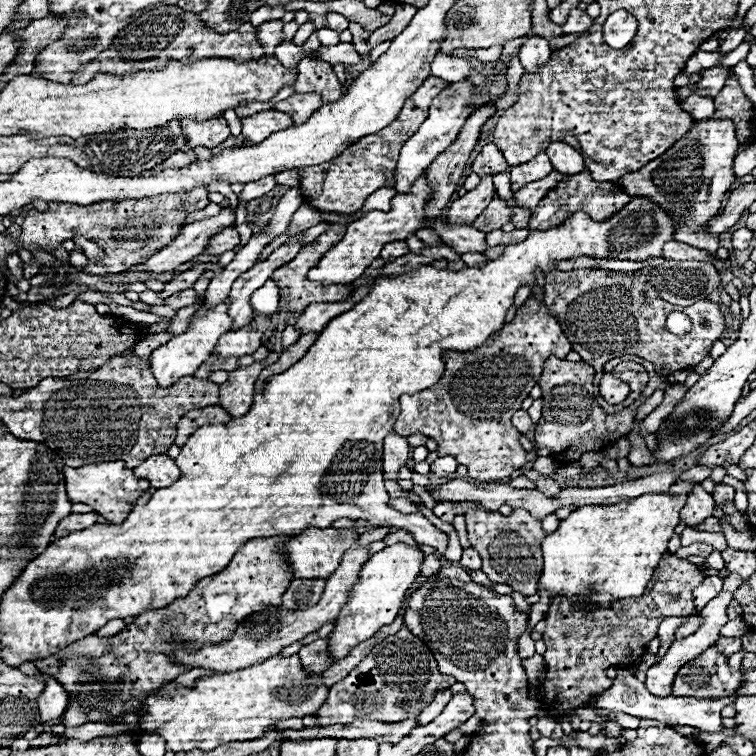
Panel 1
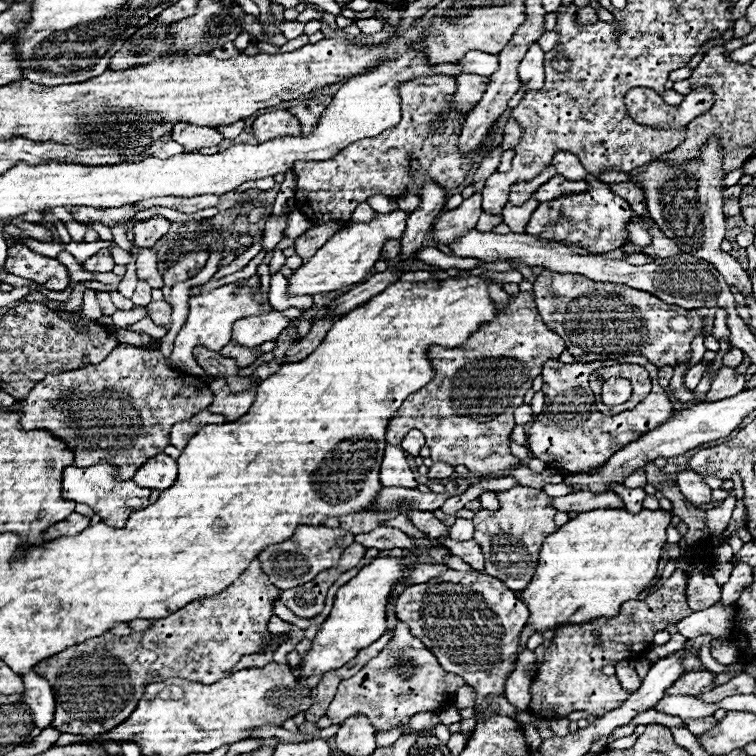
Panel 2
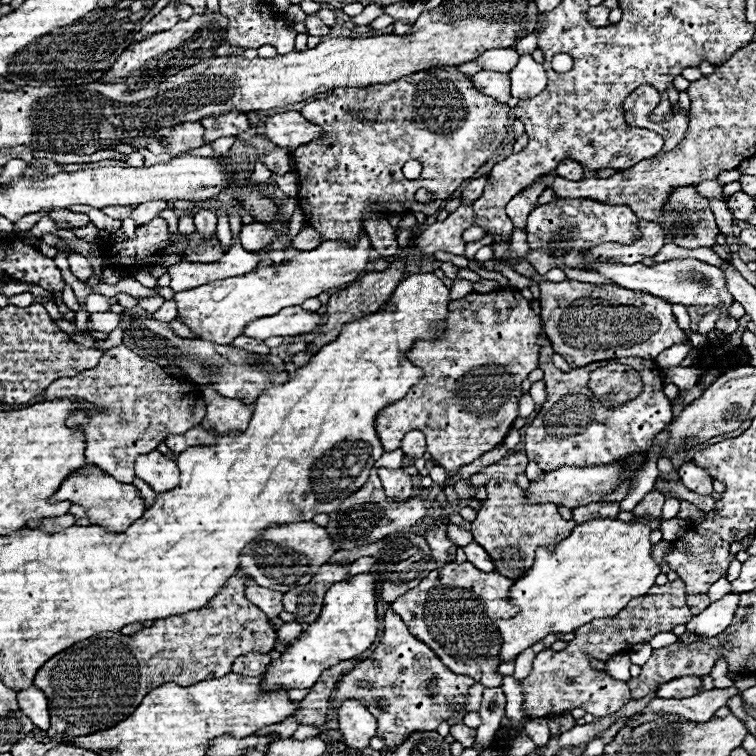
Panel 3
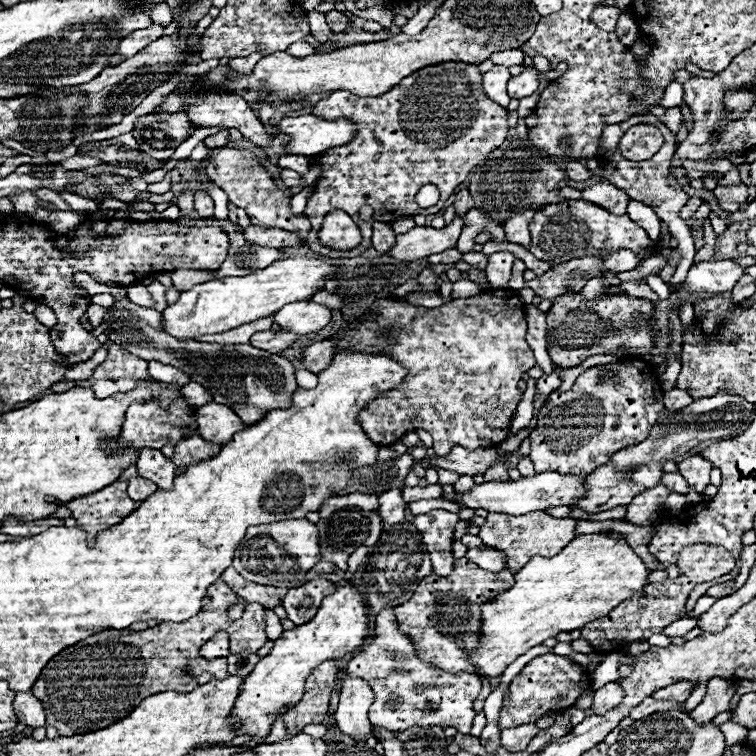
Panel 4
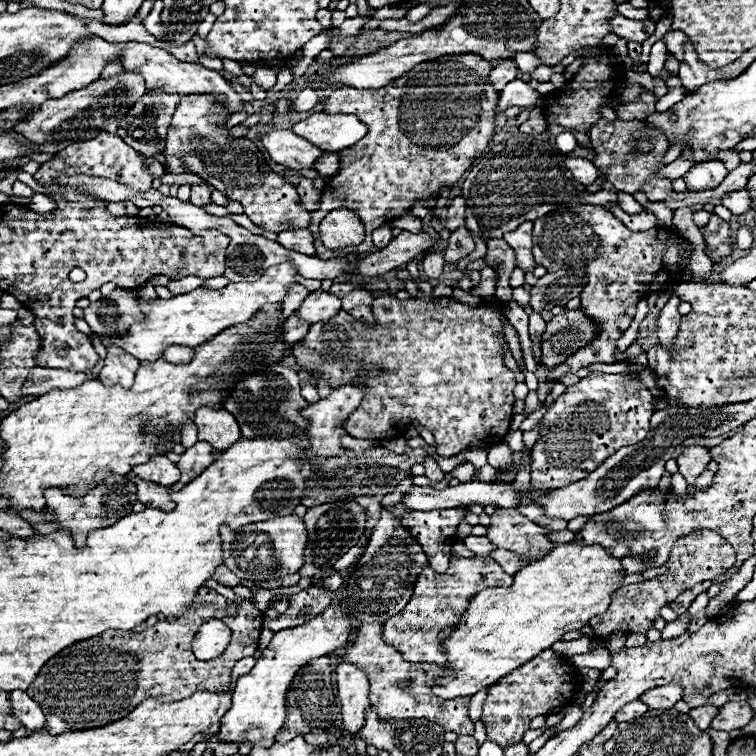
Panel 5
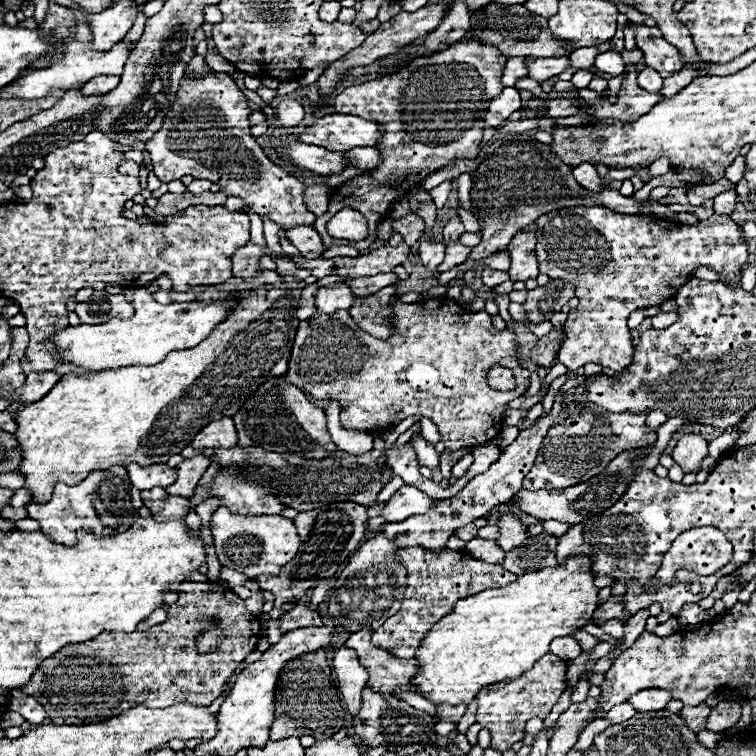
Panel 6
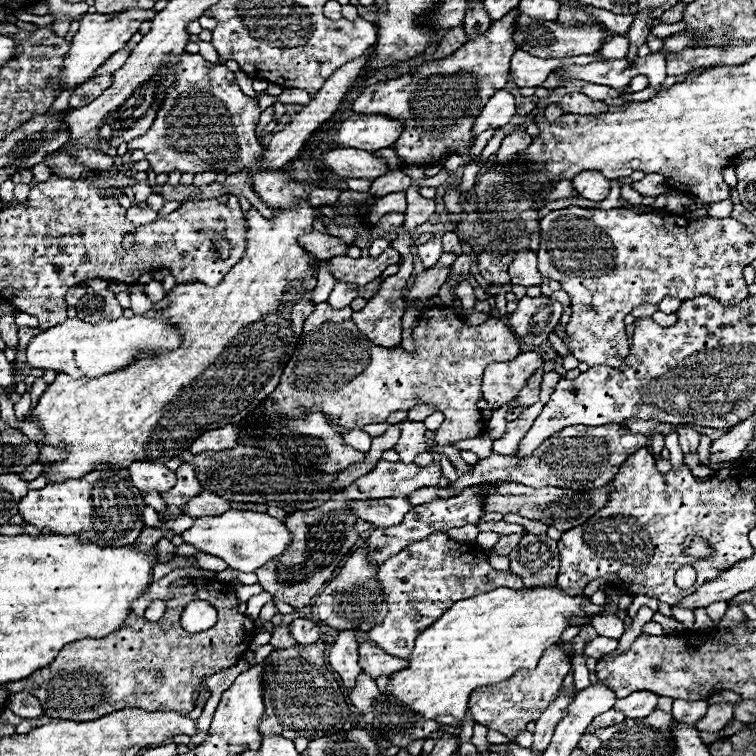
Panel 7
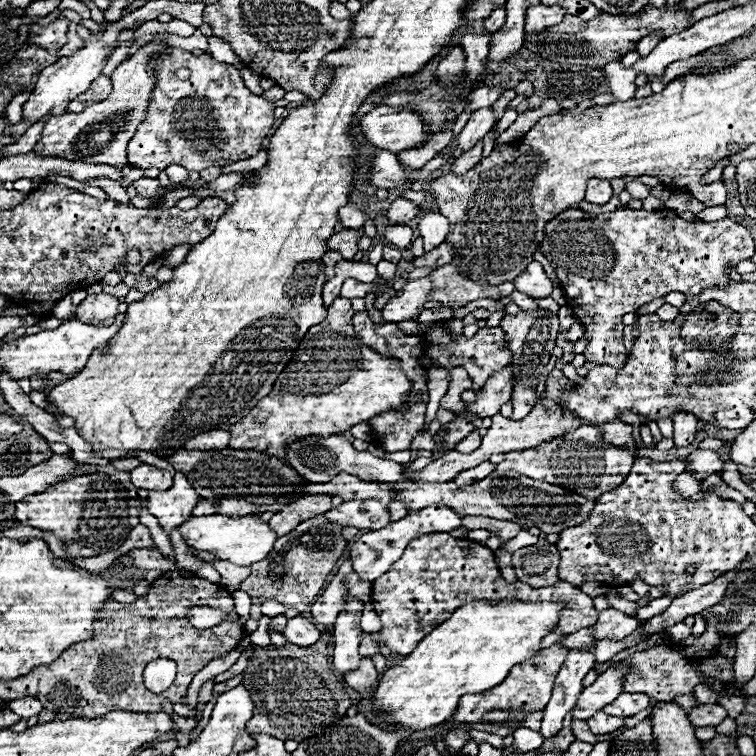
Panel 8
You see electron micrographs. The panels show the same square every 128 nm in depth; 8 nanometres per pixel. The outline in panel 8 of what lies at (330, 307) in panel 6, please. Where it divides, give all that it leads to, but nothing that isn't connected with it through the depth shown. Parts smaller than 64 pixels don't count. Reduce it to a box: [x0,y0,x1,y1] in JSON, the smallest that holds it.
[340,280,376,298]

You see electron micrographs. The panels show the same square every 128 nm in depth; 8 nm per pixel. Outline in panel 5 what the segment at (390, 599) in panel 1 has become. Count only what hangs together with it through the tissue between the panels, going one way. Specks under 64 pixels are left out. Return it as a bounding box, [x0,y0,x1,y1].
[218,606,356,746]

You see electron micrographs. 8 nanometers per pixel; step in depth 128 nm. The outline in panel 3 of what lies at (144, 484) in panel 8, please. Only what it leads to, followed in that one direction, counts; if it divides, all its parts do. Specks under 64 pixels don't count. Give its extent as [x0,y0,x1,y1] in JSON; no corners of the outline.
[136,450,178,492]

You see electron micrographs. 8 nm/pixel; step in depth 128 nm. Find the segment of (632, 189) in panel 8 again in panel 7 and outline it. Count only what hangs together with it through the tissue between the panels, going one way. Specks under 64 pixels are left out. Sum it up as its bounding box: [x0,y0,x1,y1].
[632,174,666,196]

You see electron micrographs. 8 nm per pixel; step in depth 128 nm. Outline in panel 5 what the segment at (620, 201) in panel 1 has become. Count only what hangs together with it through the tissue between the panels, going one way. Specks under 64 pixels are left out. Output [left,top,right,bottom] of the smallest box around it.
[532,204,690,380]

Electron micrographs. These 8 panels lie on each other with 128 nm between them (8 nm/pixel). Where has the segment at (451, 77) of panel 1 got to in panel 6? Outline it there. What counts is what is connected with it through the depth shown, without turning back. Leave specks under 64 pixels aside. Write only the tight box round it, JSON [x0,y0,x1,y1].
[526,56,570,82]

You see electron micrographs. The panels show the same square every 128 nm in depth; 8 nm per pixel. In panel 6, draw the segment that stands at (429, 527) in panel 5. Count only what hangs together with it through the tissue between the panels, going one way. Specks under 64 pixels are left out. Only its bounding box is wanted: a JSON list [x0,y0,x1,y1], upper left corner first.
[382,396,568,552]

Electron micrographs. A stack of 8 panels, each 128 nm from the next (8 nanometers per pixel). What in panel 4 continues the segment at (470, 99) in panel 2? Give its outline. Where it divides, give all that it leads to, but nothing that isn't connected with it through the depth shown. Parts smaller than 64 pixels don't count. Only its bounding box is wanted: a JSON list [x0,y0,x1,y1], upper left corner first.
[482,66,510,108]

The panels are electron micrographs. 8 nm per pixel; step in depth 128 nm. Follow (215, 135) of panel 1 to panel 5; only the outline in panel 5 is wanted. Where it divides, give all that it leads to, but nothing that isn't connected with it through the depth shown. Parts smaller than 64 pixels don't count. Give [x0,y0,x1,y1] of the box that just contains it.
[118,90,180,156]

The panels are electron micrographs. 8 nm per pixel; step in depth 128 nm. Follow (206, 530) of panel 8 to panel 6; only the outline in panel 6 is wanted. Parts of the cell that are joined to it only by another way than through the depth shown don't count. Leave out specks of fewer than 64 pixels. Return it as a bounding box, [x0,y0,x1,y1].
[210,506,300,578]

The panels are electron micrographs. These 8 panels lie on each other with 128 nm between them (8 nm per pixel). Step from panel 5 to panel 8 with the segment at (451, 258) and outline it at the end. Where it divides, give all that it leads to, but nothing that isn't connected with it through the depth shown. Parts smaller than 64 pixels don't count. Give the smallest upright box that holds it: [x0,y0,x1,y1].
[382,278,432,322]

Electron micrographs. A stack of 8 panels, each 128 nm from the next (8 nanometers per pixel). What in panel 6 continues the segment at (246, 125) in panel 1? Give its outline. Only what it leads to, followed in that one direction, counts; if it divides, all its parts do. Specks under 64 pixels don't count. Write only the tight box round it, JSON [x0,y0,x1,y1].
[298,114,380,152]

